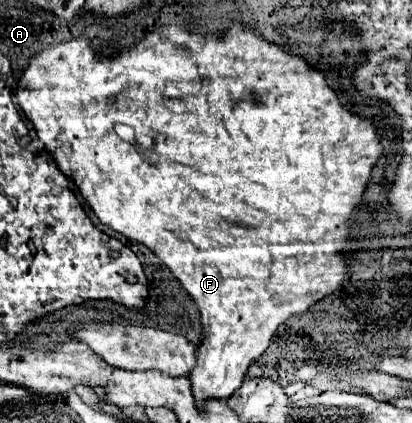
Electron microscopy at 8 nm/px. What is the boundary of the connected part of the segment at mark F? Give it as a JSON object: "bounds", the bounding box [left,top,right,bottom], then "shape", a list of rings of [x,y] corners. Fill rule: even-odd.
{"bounds":[16,17,382,407],"shape":[[[178,17],[178,19],[172,21],[170,25],[162,25],[158,31],[154,31],[154,33],[148,35],[148,37],[144,37],[144,39],[142,39],[136,47],[132,47],[130,51],[120,53],[118,57],[112,57],[112,59],[102,59],[102,57],[98,57],[96,53],[92,53],[92,49],[90,49],[90,45],[88,45],[88,39],[82,35],[82,37],[72,39],[72,41],[68,41],[68,43],[54,45],[54,47],[50,47],[48,51],[42,51],[42,53],[38,53],[36,57],[32,57],[32,59],[30,59],[30,65],[24,69],[22,79],[20,79],[20,83],[18,83],[16,101],[18,101],[18,105],[22,107],[22,111],[26,113],[26,117],[32,121],[32,125],[34,125],[34,129],[36,129],[40,141],[44,143],[44,147],[48,149],[48,153],[54,157],[54,161],[56,161],[60,173],[64,173],[68,179],[72,179],[72,183],[78,187],[80,195],[82,195],[82,197],[86,199],[86,203],[92,207],[92,211],[96,213],[96,217],[98,217],[106,227],[110,227],[110,229],[116,231],[116,233],[122,233],[122,235],[128,237],[130,241],[144,243],[154,255],[160,257],[160,261],[170,269],[170,273],[174,275],[174,279],[178,279],[180,285],[182,285],[182,287],[188,291],[188,295],[194,299],[194,303],[196,303],[196,307],[198,307],[198,313],[200,313],[202,339],[200,339],[200,345],[198,345],[198,349],[196,349],[196,365],[194,365],[194,369],[190,371],[188,379],[192,381],[192,393],[194,393],[194,399],[196,399],[196,405],[198,405],[198,407],[202,407],[202,403],[204,403],[204,401],[210,401],[210,399],[228,399],[228,397],[232,397],[232,393],[242,385],[242,381],[244,381],[244,377],[246,377],[246,373],[248,373],[248,367],[268,349],[268,343],[270,343],[272,335],[276,333],[276,329],[278,329],[288,317],[292,317],[294,313],[304,313],[308,307],[312,307],[314,303],[318,303],[320,299],[324,299],[328,293],[336,291],[338,285],[342,283],[342,279],[344,279],[344,275],[346,275],[346,271],[348,271],[348,263],[346,263],[346,257],[348,257],[348,255],[346,255],[346,253],[340,253],[338,249],[340,249],[342,245],[348,243],[348,241],[346,241],[346,235],[350,233],[350,229],[352,229],[352,225],[354,225],[354,221],[352,221],[350,217],[354,215],[354,207],[356,207],[356,205],[360,203],[360,199],[362,199],[362,193],[364,193],[364,189],[366,189],[366,183],[368,183],[368,179],[370,179],[370,171],[372,171],[374,163],[376,163],[378,157],[382,155],[380,135],[376,133],[374,123],[372,123],[370,119],[354,117],[352,113],[348,113],[348,111],[338,103],[336,93],[328,87],[328,83],[326,83],[326,79],[324,79],[324,73],[320,73],[318,69],[312,69],[302,57],[288,55],[280,45],[272,45],[272,43],[264,41],[260,33],[242,27],[242,23],[232,23],[232,27],[228,29],[226,35],[222,35],[222,37],[218,37],[218,39],[212,37],[212,35],[204,37],[202,33],[192,31],[192,29],[190,29],[190,23],[184,23],[184,21]],[[116,123],[126,123],[126,125],[134,127],[134,131],[136,131],[136,141],[134,141],[134,143],[122,141],[122,139],[118,137],[118,133],[114,131],[114,125],[116,125]]]}

